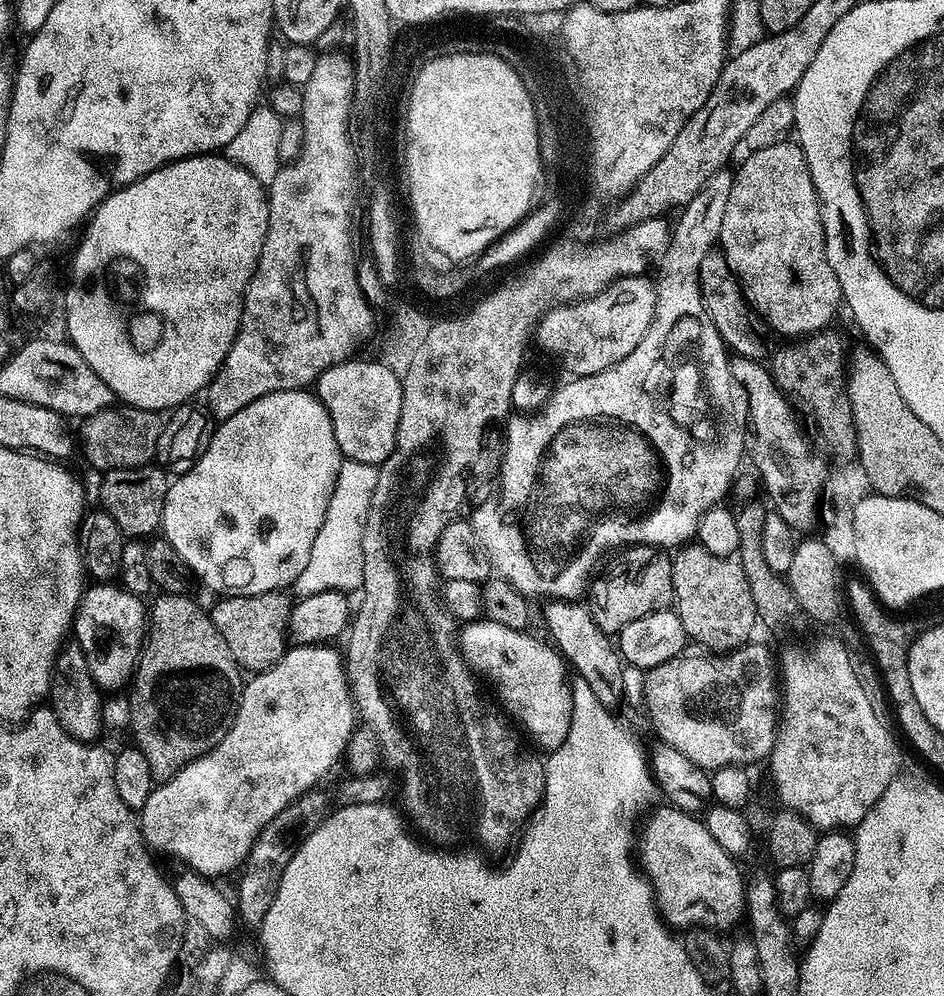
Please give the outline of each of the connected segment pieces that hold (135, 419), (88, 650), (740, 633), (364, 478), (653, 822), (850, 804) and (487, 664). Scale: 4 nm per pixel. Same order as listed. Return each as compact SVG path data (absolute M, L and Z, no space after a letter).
M113 406L98 410L92 416L83 417L78 436L78 448L99 470L109 468L142 468L151 465L156 459L156 447L160 437L162 416L145 408Z
M112 582L93 583L80 597L74 621L74 640L86 658L86 666L90 666L94 682L105 693L112 692L123 684L125 687L136 671L140 649L146 639L144 603L141 597L124 591L123 587Z
M699 542L689 543L679 549L680 553L672 556L672 581L674 582L674 610L678 618L682 618L682 626L686 630L689 641L694 645L701 644L701 649L711 650L716 654L727 654L743 648L753 639L752 631L758 625L756 603L750 594L750 582L746 582L746 574L742 570L739 559L731 556L710 554Z
M341 459L338 482L334 486L330 506L326 506L326 518L322 522L322 530L318 530L318 538L314 538L314 546L310 550L310 562L306 562L306 570L302 570L302 574L298 574L296 581L290 585L291 591L296 591L297 597L323 592L352 594L355 588L357 591L363 585L362 534L370 502L374 498L374 486L378 486L379 473L377 465Z
M663 806L640 832L639 867L652 886L660 919L676 930L732 928L746 916L746 879L737 861L706 830L703 819Z
M824 636L821 640L816 640L813 644L796 644L793 648L785 650L778 656L778 680L782 685L782 703L778 708L778 723L776 726L776 741L772 747L770 765L772 764L772 784L776 787L776 792L780 795L780 800L785 809L789 812L796 812L807 820L813 828L817 830L852 830L857 824L866 818L866 814L882 798L886 786L895 780L900 768L900 746L892 737L887 726L880 721L880 716L876 713L876 708L872 705L872 700L868 697L868 692L864 689L864 684L860 681L860 676L856 673L856 668L852 665L852 656L844 649L844 644L840 640L831 640Z
M477 618L459 629L458 647L465 664L473 673L481 677L484 675L496 687L504 703L503 711L513 721L516 719L545 750L551 750L566 742L566 734L570 730L570 672L564 657L551 643L543 644L530 633L528 630L510 629L492 620Z

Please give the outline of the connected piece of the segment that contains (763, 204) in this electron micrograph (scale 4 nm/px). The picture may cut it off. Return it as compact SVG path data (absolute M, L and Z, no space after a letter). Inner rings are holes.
M785 142L766 146L766 150L748 152L745 160L741 162L740 169L735 169L732 185L730 186L730 198L726 202L726 214L722 218L722 230L718 241L719 251L723 252L730 270L740 282L740 287L744 289L744 297L752 305L753 311L760 315L782 335L784 338L803 338L811 333L818 332L829 327L828 324L836 316L836 311L842 308L842 297L838 278L826 258L826 246L824 245L824 223L820 213L820 199L816 193L816 187L810 174L810 166L804 157L804 151L800 149L799 143Z

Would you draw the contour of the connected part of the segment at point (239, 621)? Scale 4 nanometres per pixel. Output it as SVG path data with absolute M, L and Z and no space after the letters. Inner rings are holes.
M278 591L253 596L224 596L210 608L212 624L218 634L226 638L226 646L230 646L230 654L234 654L241 669L248 671L249 668L252 674L264 672L284 657L288 615L292 613L293 605L293 601L284 595L283 591Z

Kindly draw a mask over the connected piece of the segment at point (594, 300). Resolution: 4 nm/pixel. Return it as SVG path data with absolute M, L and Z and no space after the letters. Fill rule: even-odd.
M647 275L622 276L610 286L606 286L597 296L558 304L549 308L540 317L534 328L534 344L537 344L548 356L553 356L573 377L598 374L626 358L638 342L642 342L642 334L650 330L650 322L656 309L656 285Z

